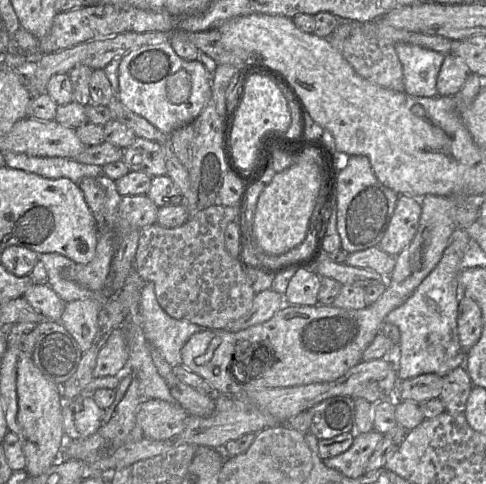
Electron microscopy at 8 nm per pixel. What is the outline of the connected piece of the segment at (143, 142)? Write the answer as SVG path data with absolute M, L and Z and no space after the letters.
M137 137L130 146L122 148L122 153L122 161L130 171L143 172L150 177L167 175L164 147L157 142Z

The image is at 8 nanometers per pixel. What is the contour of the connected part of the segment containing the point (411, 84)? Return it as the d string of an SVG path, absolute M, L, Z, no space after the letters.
M406 43L396 44L395 50L403 68L405 92L419 97L437 96L437 77L446 54Z

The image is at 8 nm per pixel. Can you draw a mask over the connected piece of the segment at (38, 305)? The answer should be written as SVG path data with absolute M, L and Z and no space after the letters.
M47 283L33 284L23 295L46 320L60 322L66 303Z

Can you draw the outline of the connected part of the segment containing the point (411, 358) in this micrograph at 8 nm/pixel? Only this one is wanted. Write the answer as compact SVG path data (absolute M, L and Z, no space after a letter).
M456 228L435 269L404 304L386 316L385 322L397 326L400 331L399 381L428 373L443 377L453 369L465 366L466 352L460 345L457 325L458 305L465 295L458 276L470 241L465 228Z

